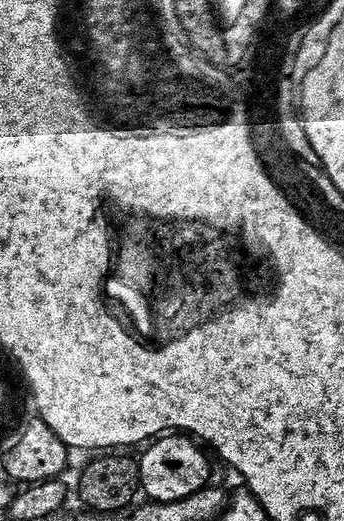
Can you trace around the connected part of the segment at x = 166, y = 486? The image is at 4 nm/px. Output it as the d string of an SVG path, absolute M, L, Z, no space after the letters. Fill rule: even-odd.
M161 434L155 437L144 450L145 452L139 453L138 456L140 492L148 495L145 497L149 501L158 504L174 502L178 498L186 498L198 490L209 487L211 480L208 479L212 476L212 464L208 461L209 453L191 435Z

